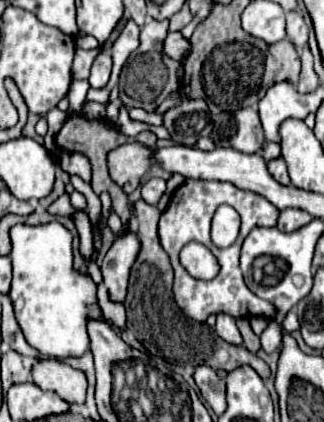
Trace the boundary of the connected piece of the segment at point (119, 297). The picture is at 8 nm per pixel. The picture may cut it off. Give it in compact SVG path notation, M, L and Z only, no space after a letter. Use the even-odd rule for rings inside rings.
M122 232L104 256L102 262L102 274L104 274L104 286L108 288L108 296L112 302L124 302L126 298L126 286L130 276L130 266L134 264L140 250L138 236L134 232Z

